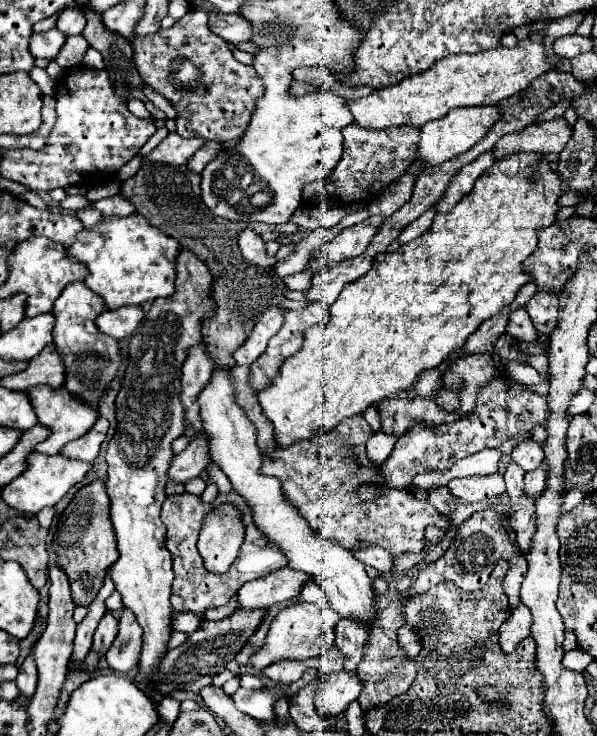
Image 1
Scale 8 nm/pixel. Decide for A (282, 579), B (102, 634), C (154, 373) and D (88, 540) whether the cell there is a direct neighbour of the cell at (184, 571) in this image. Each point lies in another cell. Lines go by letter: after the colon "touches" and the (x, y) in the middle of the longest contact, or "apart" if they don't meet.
A: touches (261, 577)
B: apart
C: touches (170, 555)
D: apart

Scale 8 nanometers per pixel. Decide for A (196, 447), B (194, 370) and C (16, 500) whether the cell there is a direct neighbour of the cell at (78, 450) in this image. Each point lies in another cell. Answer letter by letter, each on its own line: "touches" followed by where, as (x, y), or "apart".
A: apart
B: apart
C: touches (76, 458)

